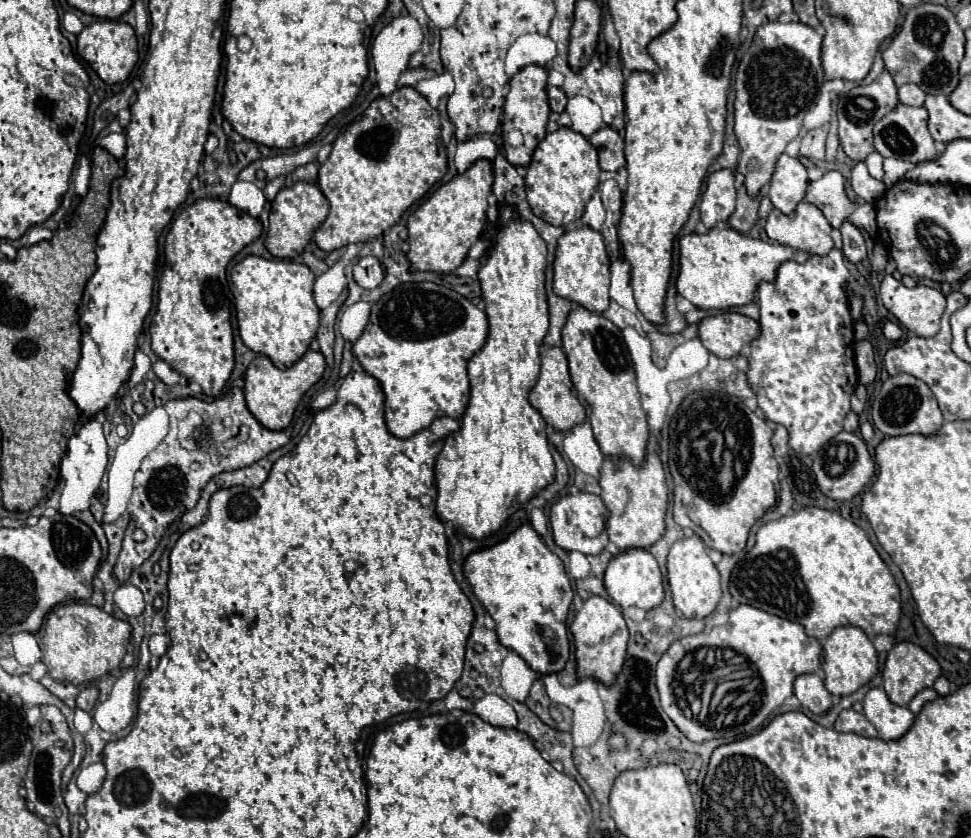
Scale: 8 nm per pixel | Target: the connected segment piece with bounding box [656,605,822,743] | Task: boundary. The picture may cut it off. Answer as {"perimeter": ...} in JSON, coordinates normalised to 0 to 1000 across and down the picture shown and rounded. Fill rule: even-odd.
{"perimeter":[[[760,722],[758,727],[752,729],[752,739],[748,746],[733,748],[731,755],[717,755],[717,758],[702,760],[702,763],[694,765],[688,772],[688,777],[680,784],[680,789],[676,794],[676,822],[680,829],[680,841],[682,841],[684,851],[694,860],[694,865],[713,887],[723,887],[723,884],[737,882],[737,879],[750,879],[750,882],[768,879],[768,877],[777,875],[799,844],[803,844],[812,832],[816,832],[816,817],[822,805],[840,803],[844,798],[844,782],[847,782],[844,765],[832,760],[824,743],[789,732],[774,722]],[[719,772],[752,772],[756,777],[762,777],[762,782],[766,782],[766,786],[770,786],[779,794],[779,798],[785,808],[785,825],[779,825],[777,837],[772,834],[766,844],[756,848],[760,853],[760,858],[750,870],[729,870],[727,865],[723,865],[717,858],[706,858],[702,846],[696,841],[696,829],[692,825],[696,796],[698,796],[700,786],[704,786],[704,782],[713,779]],[[760,860],[762,860],[762,865],[760,865]]]}

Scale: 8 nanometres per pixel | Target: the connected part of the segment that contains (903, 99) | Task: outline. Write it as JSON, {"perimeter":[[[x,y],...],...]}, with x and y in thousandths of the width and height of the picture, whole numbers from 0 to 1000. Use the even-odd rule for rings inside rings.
{"perimeter":[[[933,99],[925,106],[925,116],[927,116],[927,123],[931,125],[939,125],[939,128],[950,128],[952,125],[952,109],[941,101],[941,99]]]}

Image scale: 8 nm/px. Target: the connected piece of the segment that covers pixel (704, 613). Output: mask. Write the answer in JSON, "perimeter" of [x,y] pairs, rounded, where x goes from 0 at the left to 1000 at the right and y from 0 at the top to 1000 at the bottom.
{"perimeter":[[[719,638],[704,641],[704,643],[696,646],[690,653],[686,677],[688,677],[688,696],[692,703],[694,724],[704,736],[715,736],[715,739],[729,736],[737,727],[742,710],[744,710],[744,703],[742,703],[742,684],[739,684],[737,674],[733,672],[733,667],[729,665],[725,646]]]}

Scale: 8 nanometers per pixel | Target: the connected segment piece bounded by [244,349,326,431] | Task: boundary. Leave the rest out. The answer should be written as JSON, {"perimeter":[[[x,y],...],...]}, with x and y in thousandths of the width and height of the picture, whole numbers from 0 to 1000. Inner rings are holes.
{"perimeter":[[[317,416],[315,424],[309,431],[305,431],[301,438],[297,438],[297,440],[286,440],[276,426],[266,424],[255,436],[253,447],[251,447],[251,455],[253,455],[251,469],[253,469],[253,481],[255,481],[257,493],[274,512],[280,512],[280,514],[295,512],[299,507],[299,502],[301,502],[301,495],[305,490],[307,479],[332,450],[334,440],[336,440],[334,424],[330,424],[330,419],[321,419],[321,416]]]}

